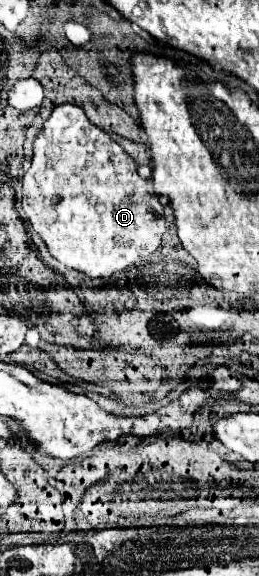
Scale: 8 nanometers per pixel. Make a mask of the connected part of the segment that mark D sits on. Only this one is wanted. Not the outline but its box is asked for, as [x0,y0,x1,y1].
[22,105,166,279]

